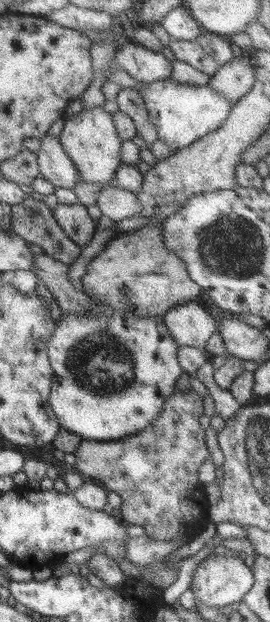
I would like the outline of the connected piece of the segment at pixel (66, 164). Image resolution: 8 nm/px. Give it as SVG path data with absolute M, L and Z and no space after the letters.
M45 134L40 139L40 150L35 156L40 167L40 173L56 188L73 189L76 182L83 181L79 171L67 153L63 151L63 145L58 136Z

